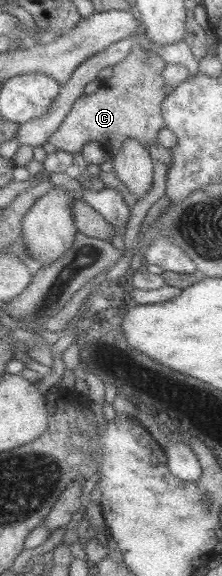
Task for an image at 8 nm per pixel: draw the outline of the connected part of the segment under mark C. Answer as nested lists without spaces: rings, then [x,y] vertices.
[[[139,45],[131,49],[125,59],[112,66],[113,75],[103,81],[93,94],[81,95],[71,106],[69,114],[61,126],[49,137],[48,142],[58,150],[65,150],[72,155],[81,152],[87,142],[99,142],[109,145],[113,153],[121,150],[121,142],[125,138],[133,138],[145,147],[157,141],[159,130],[165,127],[165,119],[161,114],[161,104],[169,91],[163,78],[165,59],[155,51]]]

